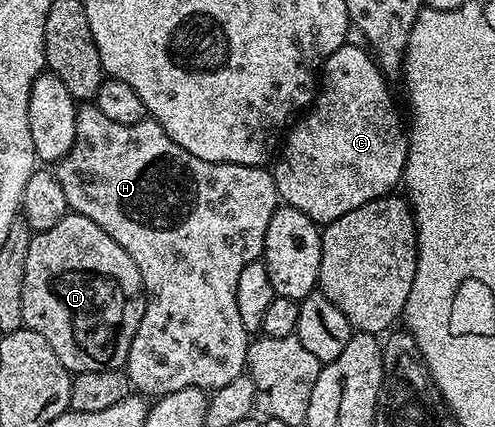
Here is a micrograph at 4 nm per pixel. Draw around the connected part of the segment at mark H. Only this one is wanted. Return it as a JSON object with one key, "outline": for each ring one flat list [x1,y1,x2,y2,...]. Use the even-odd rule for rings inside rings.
{"outline":[[84,102,79,105,76,113,76,137,74,146,55,165,54,171,58,182,62,182,62,190,66,194,66,202,69,209,77,216,90,218,90,222,98,222,130,258,134,258,134,266,138,266,138,274,142,274,144,283,144,313,142,322,138,326,138,334,134,334,134,342,130,346,126,371,131,387,137,393,148,398,159,398,166,394,174,394,174,390,186,390,187,388,202,388,215,390,226,386,226,382,234,382,234,378,245,375,248,362,248,346,250,333,246,326,242,326,242,317,238,315,238,277,250,262,261,259,264,254,264,239,266,238,266,226,270,226,270,218,274,218,278,207,276,194,276,177,267,167,257,166,251,168,245,164,215,164,206,162,202,158,194,158,156,120,145,118,133,124,122,122,110,122,102,110,96,108,95,103]]}

